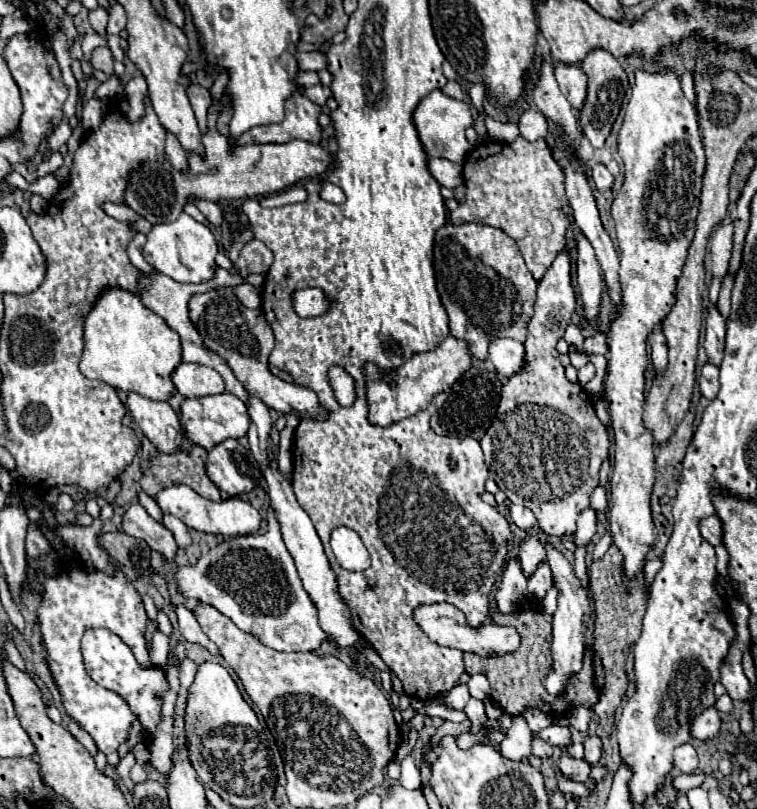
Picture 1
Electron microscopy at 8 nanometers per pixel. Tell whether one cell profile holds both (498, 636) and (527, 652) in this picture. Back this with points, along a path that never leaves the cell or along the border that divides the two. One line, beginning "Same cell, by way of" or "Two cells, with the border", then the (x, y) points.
Two cells, with the border (464, 653), (472, 652), (484, 657), (501, 657), (502, 655), (515, 652), (520, 646), (520, 636), (517, 630), (512, 626), (501, 626), (494, 623)

